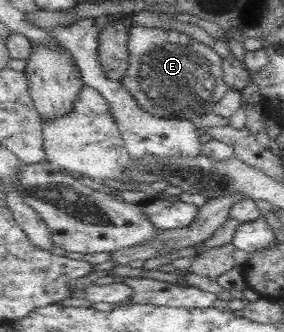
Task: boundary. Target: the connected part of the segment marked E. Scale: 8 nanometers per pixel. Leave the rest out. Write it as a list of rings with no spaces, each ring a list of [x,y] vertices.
[[[128,23],[126,40],[128,63],[121,87],[127,89],[141,111],[157,119],[189,120],[194,117],[215,114],[217,103],[230,90],[224,80],[223,58],[202,42],[197,42],[188,34],[175,29],[147,27]]]

